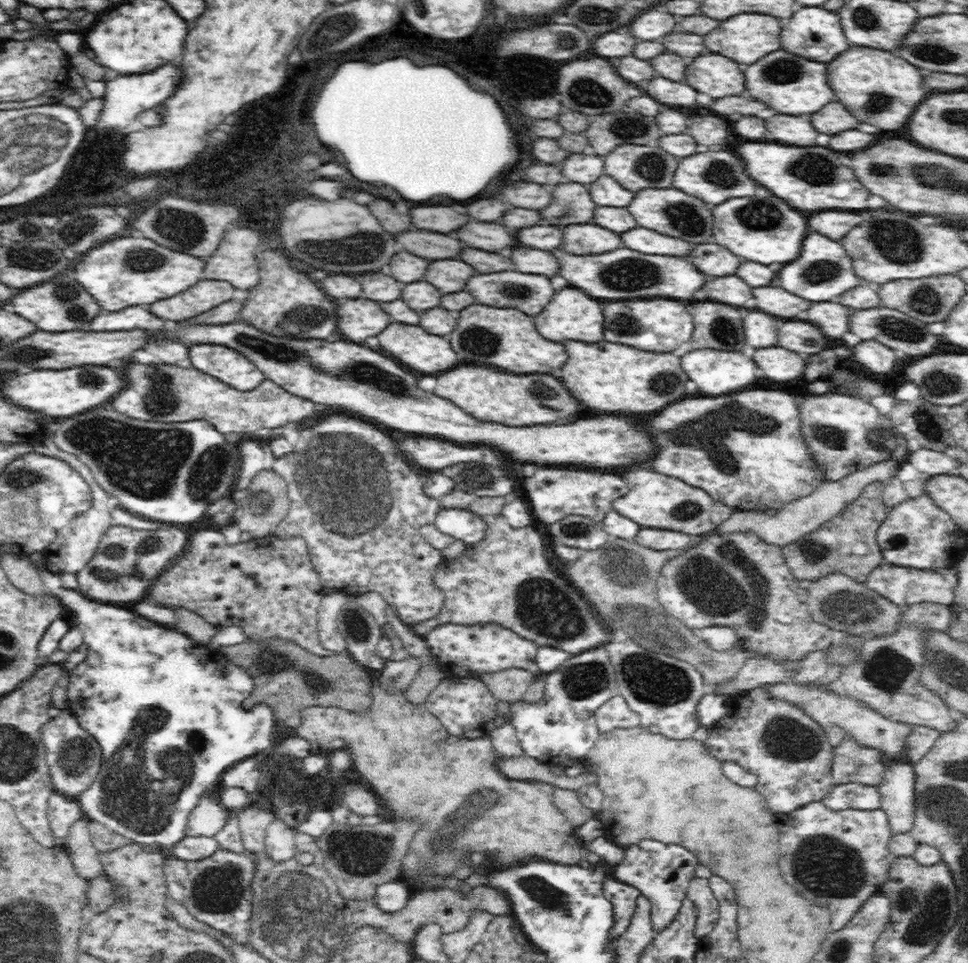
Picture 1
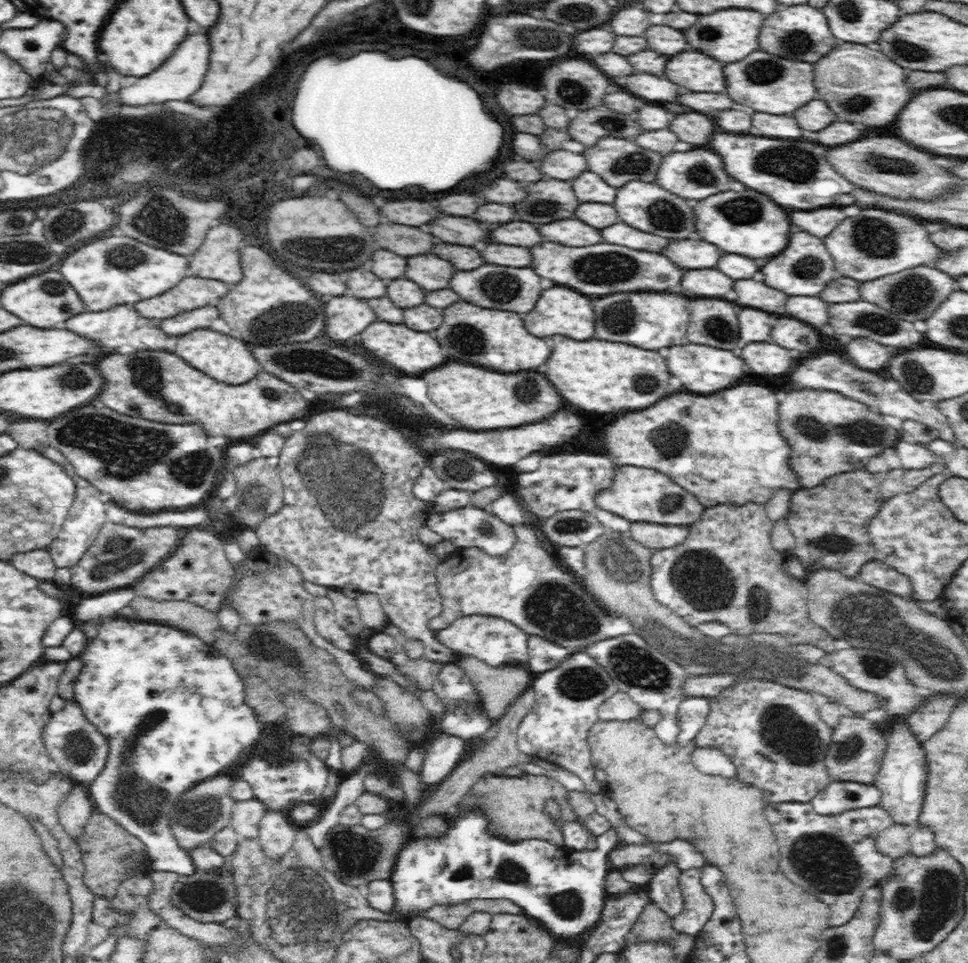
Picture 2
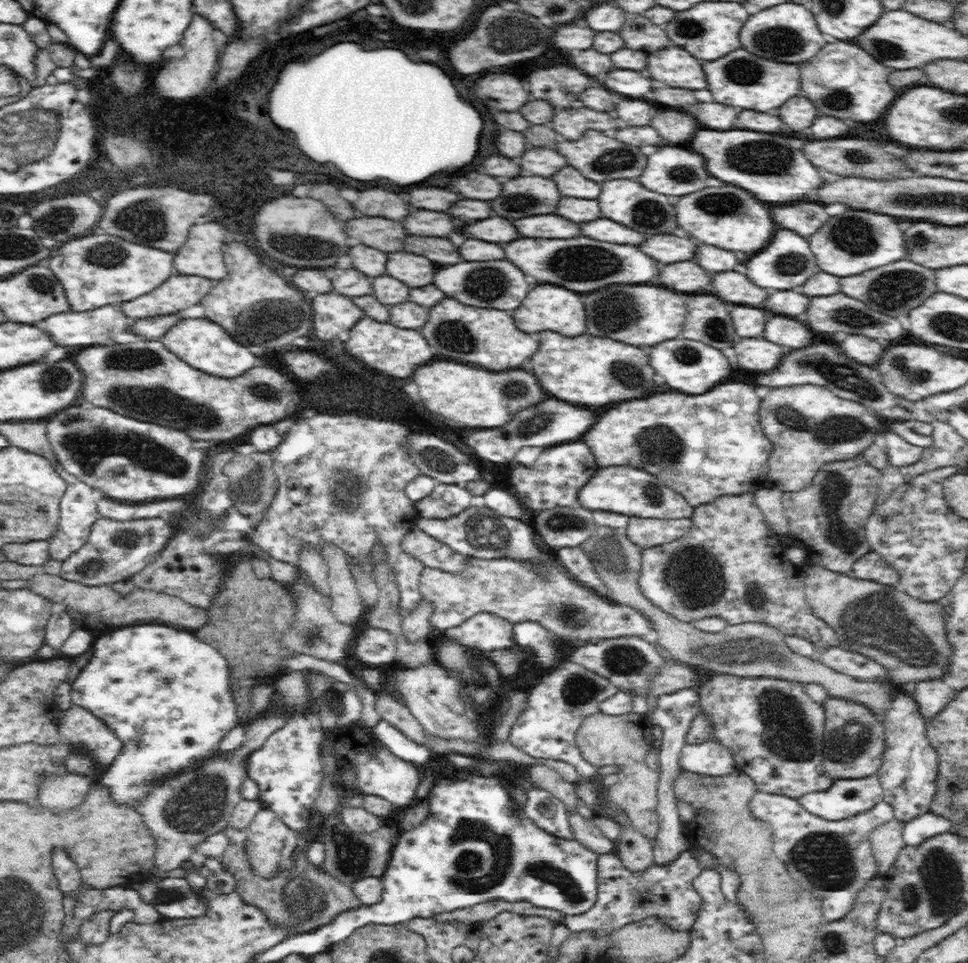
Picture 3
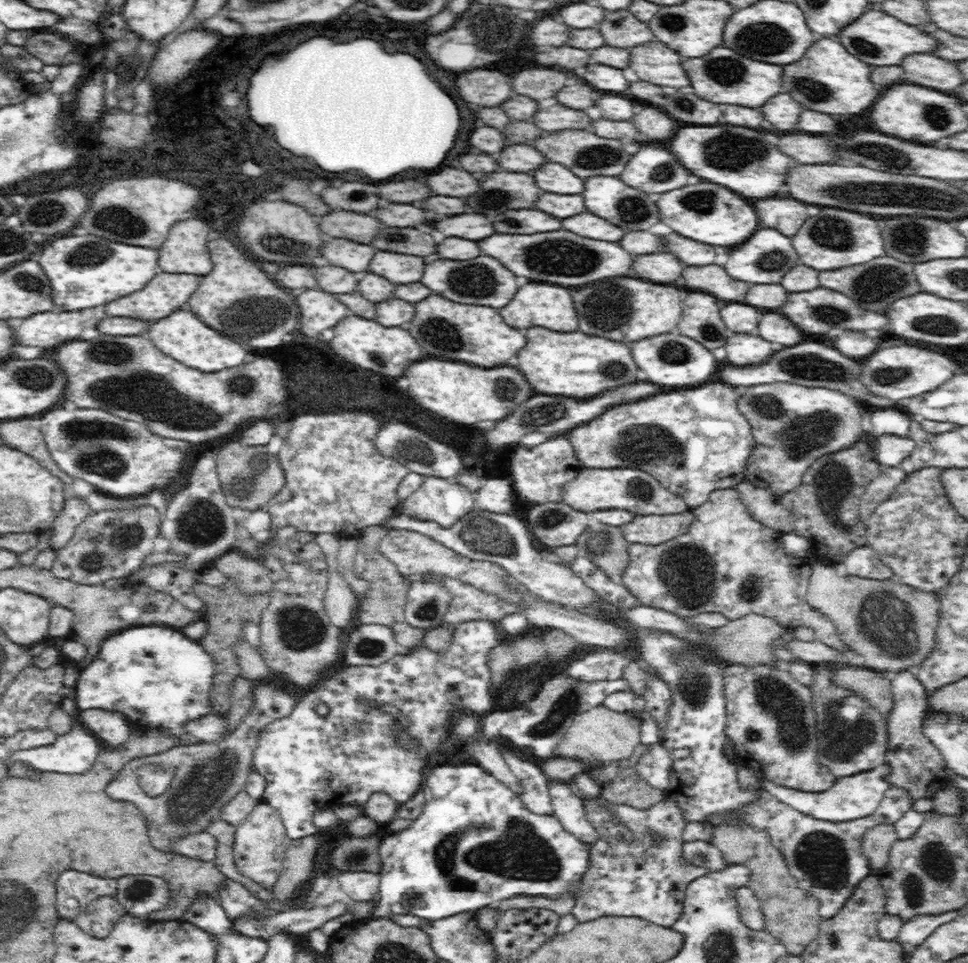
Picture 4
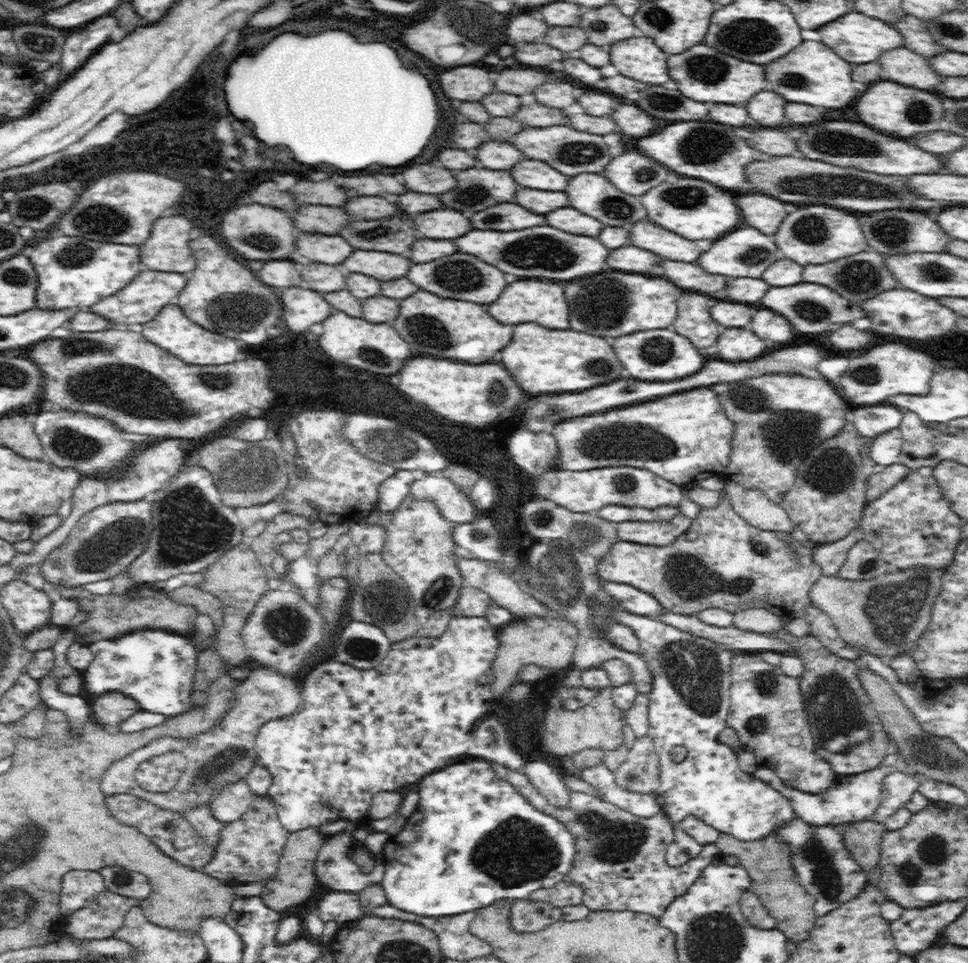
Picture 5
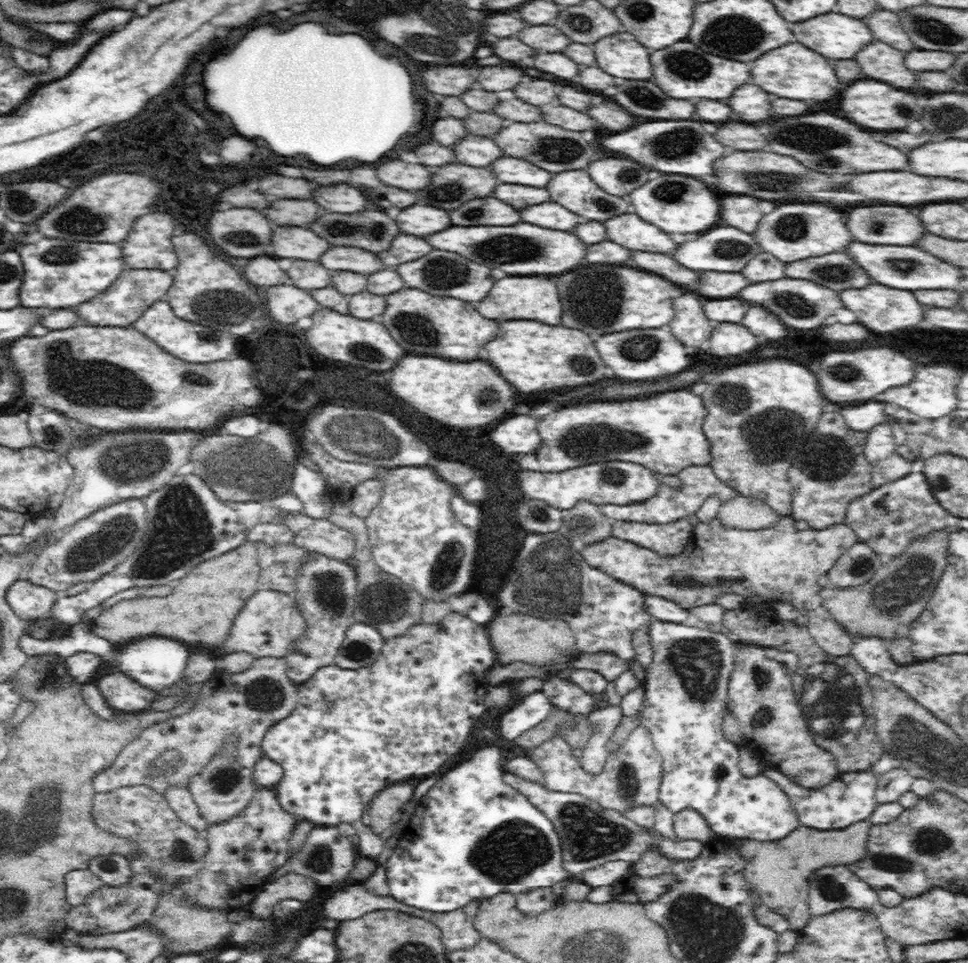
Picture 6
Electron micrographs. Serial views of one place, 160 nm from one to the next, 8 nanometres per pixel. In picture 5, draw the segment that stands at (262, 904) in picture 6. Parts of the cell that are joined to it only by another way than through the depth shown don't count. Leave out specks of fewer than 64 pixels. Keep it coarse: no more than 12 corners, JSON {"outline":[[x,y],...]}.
{"outline":[[289,834],[278,879],[259,894],[280,912],[312,896],[314,864],[326,836]]}

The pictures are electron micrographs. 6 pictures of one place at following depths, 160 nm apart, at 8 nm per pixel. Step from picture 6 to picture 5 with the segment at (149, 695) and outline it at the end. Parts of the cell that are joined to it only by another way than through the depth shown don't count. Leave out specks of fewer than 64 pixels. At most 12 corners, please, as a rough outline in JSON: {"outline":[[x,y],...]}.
{"outline":[[108,692],[91,705],[92,717],[108,731],[136,714],[138,706]]}

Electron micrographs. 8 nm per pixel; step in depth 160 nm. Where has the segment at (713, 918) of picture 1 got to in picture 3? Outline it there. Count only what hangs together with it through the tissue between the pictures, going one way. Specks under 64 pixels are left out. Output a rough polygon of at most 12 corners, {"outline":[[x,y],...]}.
{"outline":[[690,851],[626,871],[600,854],[596,904],[565,917],[602,939],[648,916],[689,932],[702,908]]}

